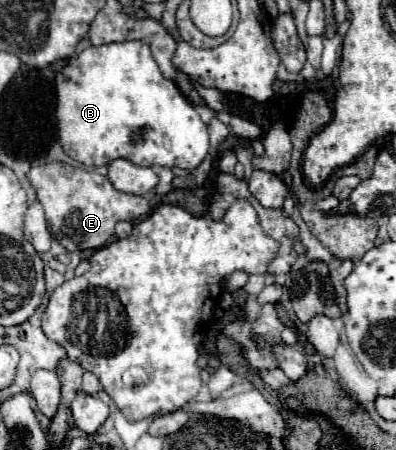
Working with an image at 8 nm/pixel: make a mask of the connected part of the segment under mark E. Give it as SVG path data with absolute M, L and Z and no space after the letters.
M59 161L31 167L27 179L37 191L37 201L43 205L53 239L57 239L67 251L101 249L115 235L115 225L119 221L135 221L147 217L151 211L147 197L121 193L105 175Z

